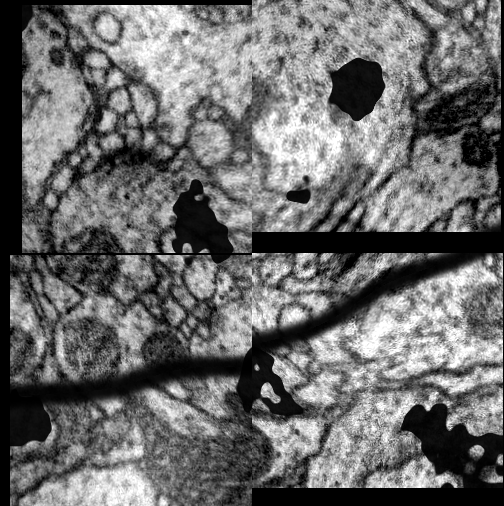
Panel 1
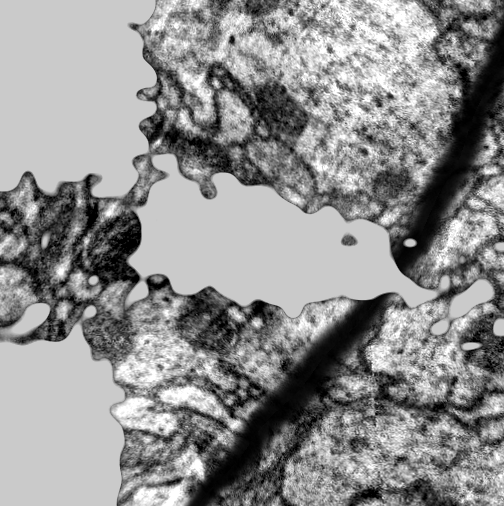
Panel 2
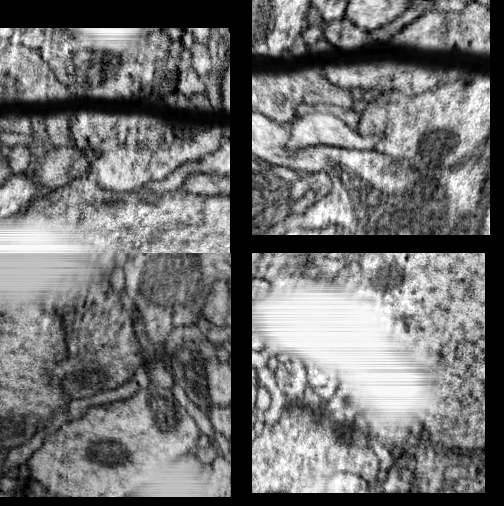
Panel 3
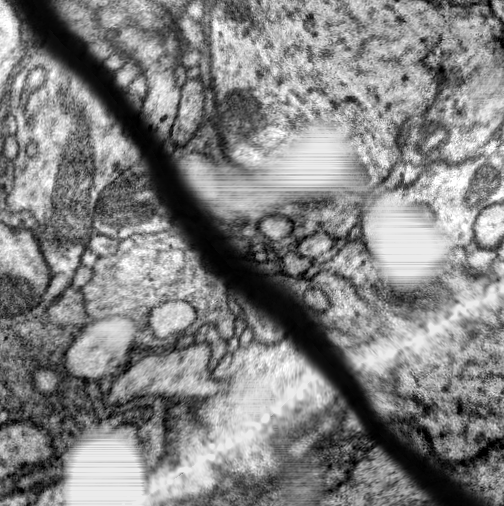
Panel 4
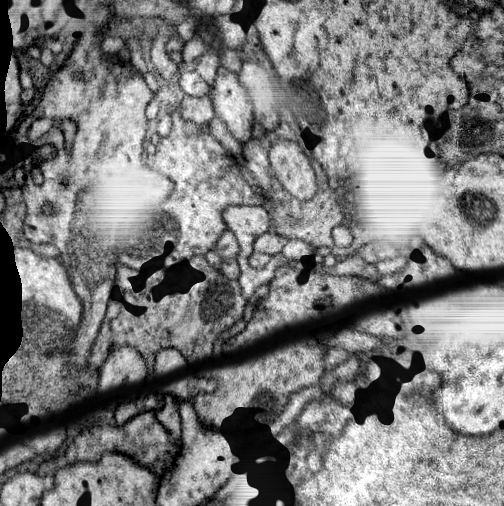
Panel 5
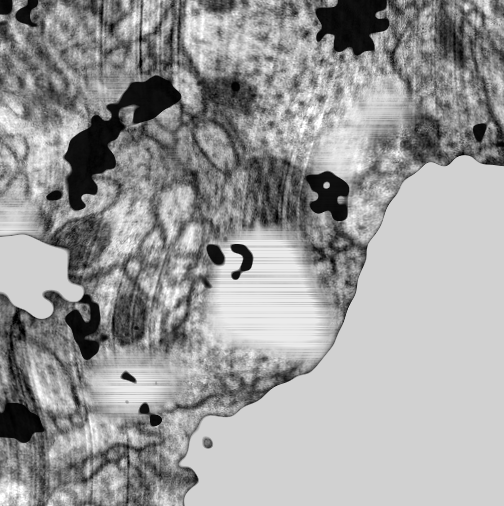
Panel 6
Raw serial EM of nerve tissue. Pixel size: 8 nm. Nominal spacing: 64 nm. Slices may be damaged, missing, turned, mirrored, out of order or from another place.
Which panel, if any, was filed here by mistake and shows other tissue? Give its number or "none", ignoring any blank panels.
none

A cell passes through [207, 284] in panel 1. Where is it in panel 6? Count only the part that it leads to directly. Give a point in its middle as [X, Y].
[192, 236]

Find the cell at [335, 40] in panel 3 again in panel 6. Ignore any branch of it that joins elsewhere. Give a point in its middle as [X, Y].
[177, 270]

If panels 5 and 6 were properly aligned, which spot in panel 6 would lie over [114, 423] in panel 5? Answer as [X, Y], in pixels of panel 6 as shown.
[83, 477]

